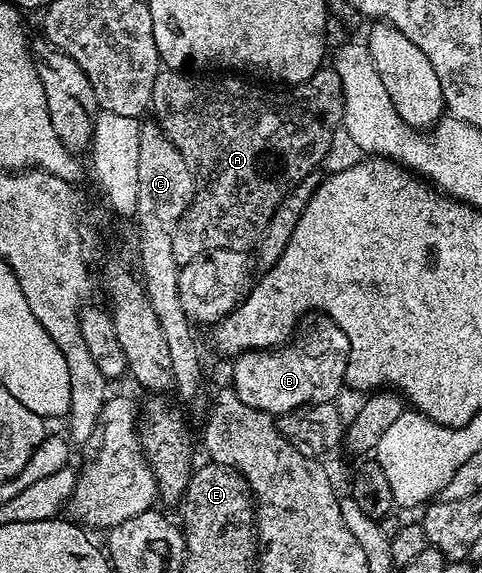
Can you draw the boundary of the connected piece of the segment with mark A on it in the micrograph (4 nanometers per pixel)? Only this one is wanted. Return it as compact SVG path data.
M167 67L161 68L160 73L156 76L154 79L154 91L152 92L152 103L150 106L151 112L153 113L155 120L160 122L161 127L164 128L164 133L167 137L173 141L174 144L178 148L180 148L181 151L188 151L188 168L191 169L193 177L196 178L196 198L192 200L190 203L190 207L182 216L180 216L180 219L178 223L176 224L176 230L174 231L174 235L172 236L172 242L174 243L174 259L179 263L180 265L185 265L186 263L190 263L192 260L194 260L195 257L202 257L205 255L211 255L215 249L239 249L241 251L248 251L248 248L251 247L252 244L255 243L256 240L259 239L260 233L262 237L262 230L267 226L270 218L273 217L273 215L276 213L276 209L278 206L282 203L282 199L286 199L286 195L290 190L292 190L295 185L298 184L300 181L306 181L309 180L313 175L312 172L315 171L316 168L319 167L320 164L324 161L324 156L327 155L328 152L332 149L332 140L336 137L336 129L337 133L338 130L341 128L342 122L344 120L344 96L342 95L342 81L338 79L338 75L336 74L335 69L331 67L322 67L320 70L318 70L317 73L314 75L310 75L310 79L306 79L303 81L301 85L294 85L291 87L272 87L276 89L263 89L260 85L251 85L248 81L243 81L243 76L240 75L193 75L191 72L188 71L181 71L179 69L170 69Z

